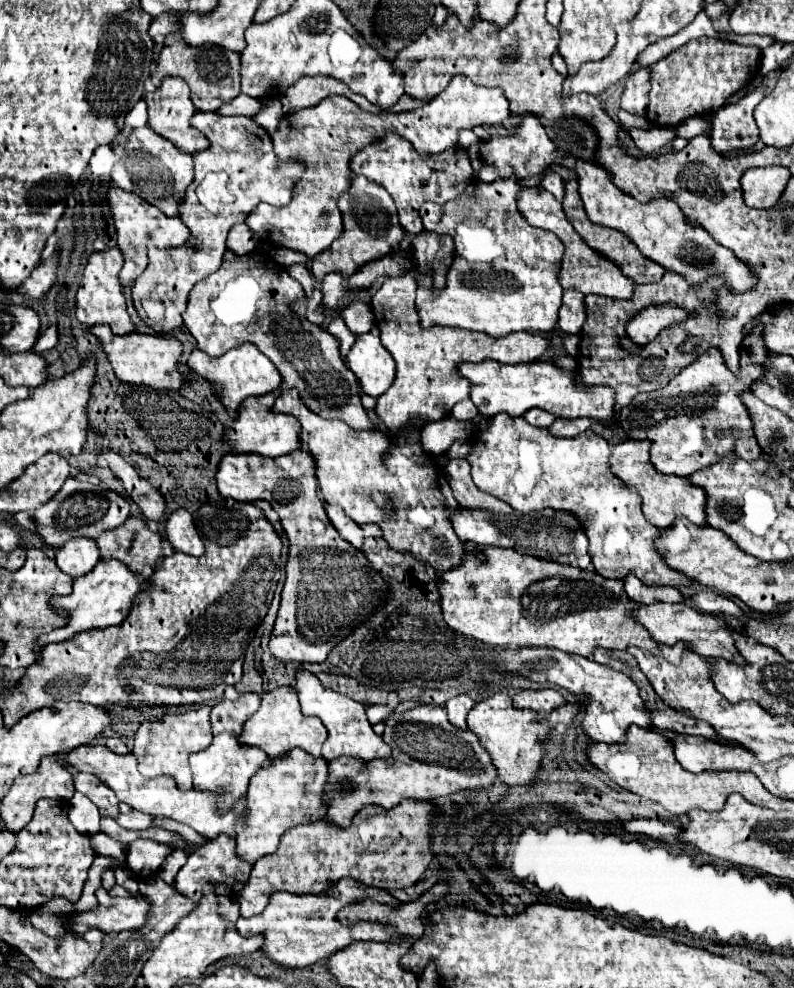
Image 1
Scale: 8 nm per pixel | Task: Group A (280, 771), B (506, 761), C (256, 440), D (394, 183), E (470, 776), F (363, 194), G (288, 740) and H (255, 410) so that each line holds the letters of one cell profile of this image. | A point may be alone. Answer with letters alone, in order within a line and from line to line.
A
B
C H
D
E
F
G

